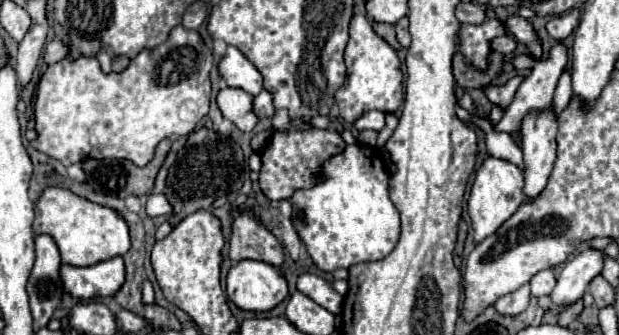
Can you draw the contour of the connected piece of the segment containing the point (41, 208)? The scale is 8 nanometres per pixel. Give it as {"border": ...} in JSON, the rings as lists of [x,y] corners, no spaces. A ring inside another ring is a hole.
{"border":[[[49,187],[41,193],[39,201],[35,203],[33,231],[35,235],[51,235],[59,247],[61,261],[75,267],[87,267],[125,255],[131,247],[129,225],[119,211],[93,203],[61,187]]]}

